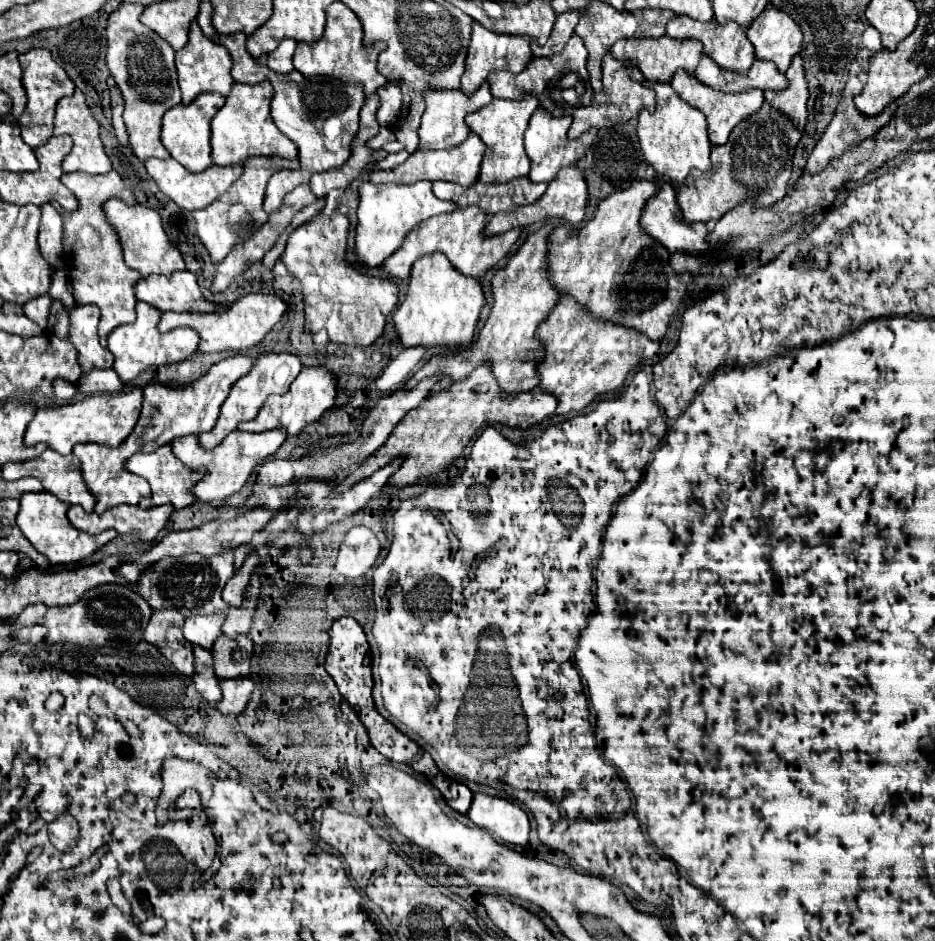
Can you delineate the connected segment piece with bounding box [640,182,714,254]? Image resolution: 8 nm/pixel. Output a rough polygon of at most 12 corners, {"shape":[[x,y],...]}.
{"shape":[[668,182],[646,202],[640,226],[670,254],[708,254],[706,224],[676,212]]}

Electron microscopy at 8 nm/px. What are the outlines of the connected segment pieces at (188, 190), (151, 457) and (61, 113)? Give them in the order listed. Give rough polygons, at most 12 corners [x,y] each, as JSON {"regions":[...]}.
{"regions":[[[174,158],[144,162],[158,188],[184,210],[202,210],[242,168],[190,174]],[[170,450],[136,452],[126,470],[144,476],[152,498],[140,508],[196,498],[192,486],[206,470],[188,470]],[[76,88],[56,106],[54,134],[68,134],[64,172],[112,170],[98,122]]]}

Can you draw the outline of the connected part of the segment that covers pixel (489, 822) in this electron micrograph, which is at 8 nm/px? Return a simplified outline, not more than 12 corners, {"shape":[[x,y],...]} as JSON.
{"shape":[[474,794],[468,818],[526,846],[526,812],[500,796]]}

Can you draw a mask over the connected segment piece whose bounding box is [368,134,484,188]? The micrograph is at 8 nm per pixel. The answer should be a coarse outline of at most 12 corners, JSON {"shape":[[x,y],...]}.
{"shape":[[470,134],[446,150],[416,150],[372,184],[444,180],[468,188],[484,144]]}

